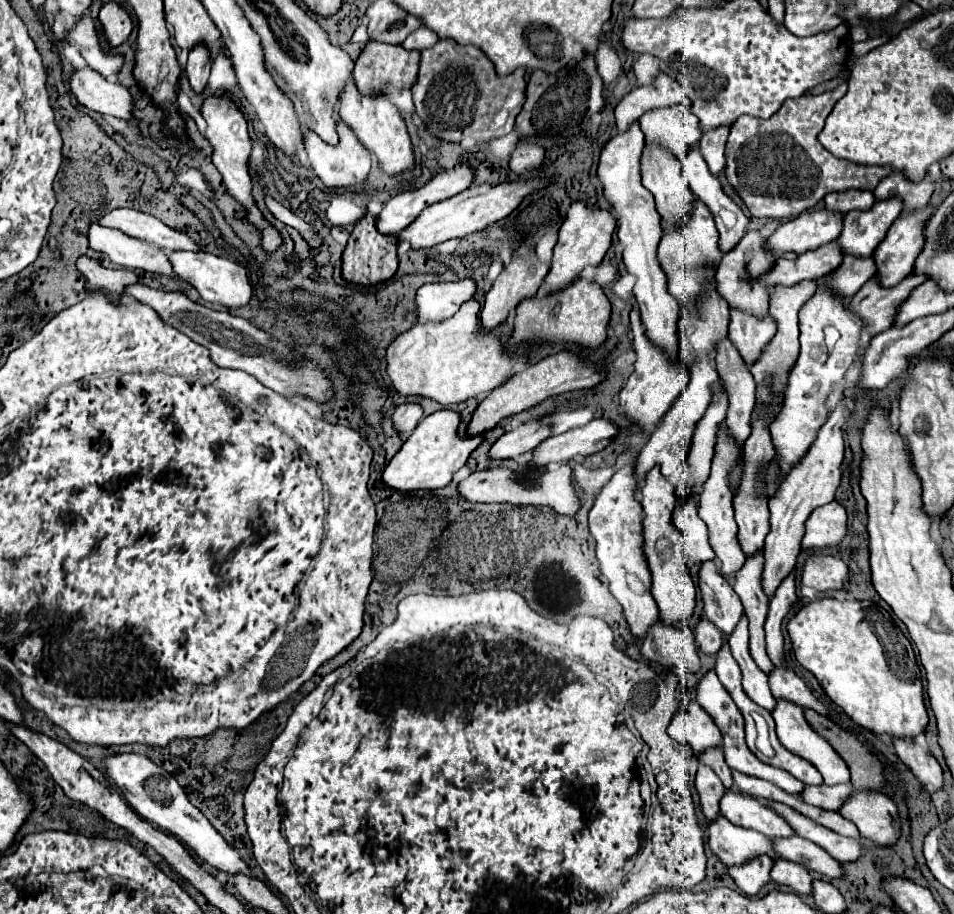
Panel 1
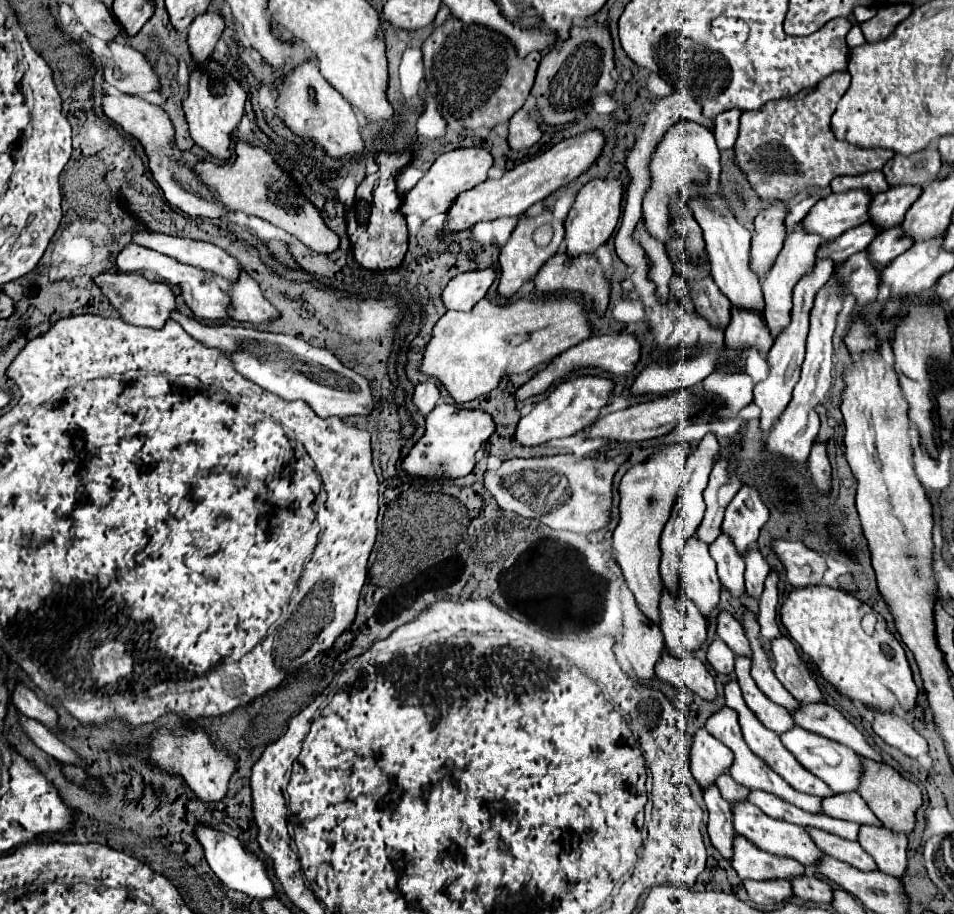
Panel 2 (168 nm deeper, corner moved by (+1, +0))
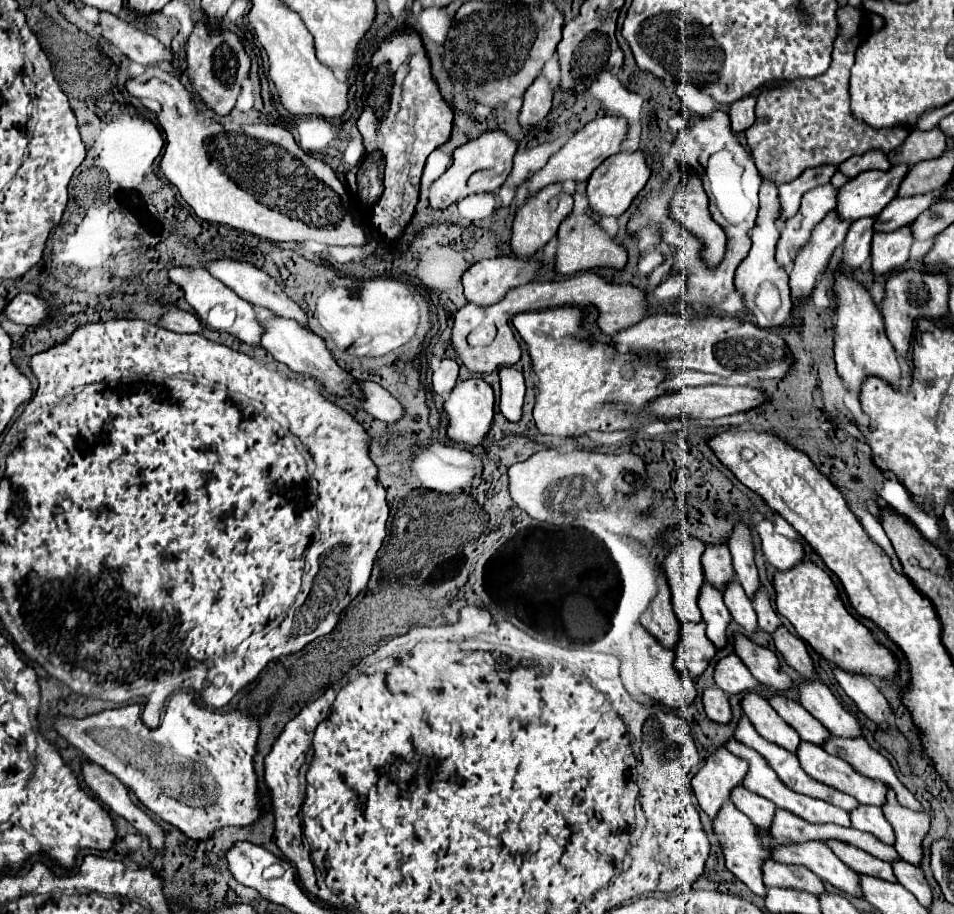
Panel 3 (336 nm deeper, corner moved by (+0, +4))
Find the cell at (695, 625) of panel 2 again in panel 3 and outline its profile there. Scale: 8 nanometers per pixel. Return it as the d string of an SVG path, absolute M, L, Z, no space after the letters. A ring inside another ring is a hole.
M704 623L682 625L680 643L676 649L676 669L688 673L692 679L700 677L716 655L716 647L704 633Z

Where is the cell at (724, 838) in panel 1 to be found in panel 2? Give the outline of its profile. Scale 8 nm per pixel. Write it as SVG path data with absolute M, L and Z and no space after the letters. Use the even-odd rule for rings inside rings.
M735 835L733 857L729 863L741 879L791 879L805 873L805 867L795 863L795 859L767 855L767 851L759 851L759 847L751 845L751 841L743 835Z

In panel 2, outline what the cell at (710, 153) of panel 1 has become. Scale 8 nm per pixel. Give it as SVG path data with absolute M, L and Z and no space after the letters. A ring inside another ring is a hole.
M731 109L721 113L715 119L713 135L715 135L715 141L719 143L719 149L731 149L735 145L737 131L739 131L739 115L741 113L737 109Z

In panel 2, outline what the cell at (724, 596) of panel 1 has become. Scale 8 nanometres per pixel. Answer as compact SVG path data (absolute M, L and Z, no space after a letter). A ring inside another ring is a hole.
M719 611L719 615L717 615L717 635L737 655L751 657L751 649L749 649L749 641L745 637L745 631L743 631L743 625L729 611Z

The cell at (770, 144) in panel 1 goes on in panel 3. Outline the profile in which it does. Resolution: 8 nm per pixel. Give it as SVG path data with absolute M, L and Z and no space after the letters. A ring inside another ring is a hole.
M844 5L838 7L838 35L834 39L832 51L832 65L824 75L816 79L794 79L792 83L780 83L778 87L766 89L758 95L756 105L756 123L746 129L746 141L760 169L762 177L774 179L778 185L796 179L802 171L832 163L840 165L852 155L862 155L870 149L892 151L896 149L906 137L908 127L894 127L894 129L880 129L868 127L858 119L852 119L850 111L850 69L854 65L854 53L870 37L870 23L868 13Z

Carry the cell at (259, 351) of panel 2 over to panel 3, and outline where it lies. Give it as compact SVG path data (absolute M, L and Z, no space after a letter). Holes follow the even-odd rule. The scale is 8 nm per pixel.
M364 381L360 385L362 385L362 391L364 391L366 399L356 401L356 399L348 397L346 401L350 405L354 405L358 409L364 409L372 417L376 417L380 421L386 421L386 423L396 423L404 417L404 407L384 387L380 387L378 383L372 383L372 381Z

